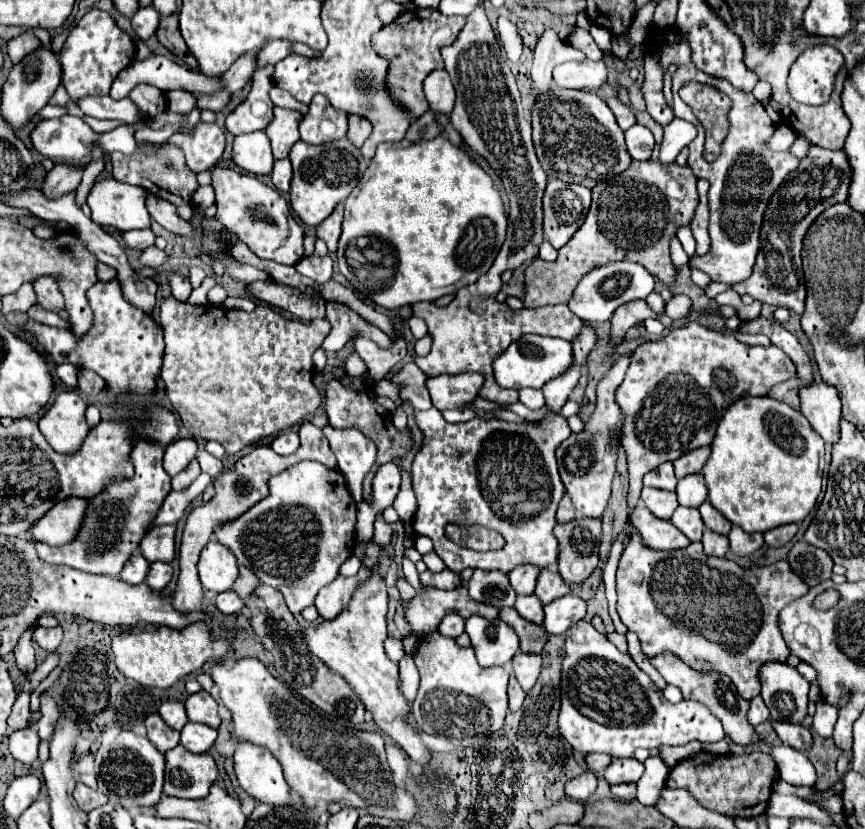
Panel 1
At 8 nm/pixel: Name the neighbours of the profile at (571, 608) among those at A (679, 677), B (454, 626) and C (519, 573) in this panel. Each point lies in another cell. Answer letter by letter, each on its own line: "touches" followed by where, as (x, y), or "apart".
A: apart
B: apart
C: apart

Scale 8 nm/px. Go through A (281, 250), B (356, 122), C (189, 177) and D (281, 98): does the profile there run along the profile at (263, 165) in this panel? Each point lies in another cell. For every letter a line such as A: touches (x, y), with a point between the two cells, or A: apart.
A: touches (248, 173)
B: apart
C: apart
D: apart

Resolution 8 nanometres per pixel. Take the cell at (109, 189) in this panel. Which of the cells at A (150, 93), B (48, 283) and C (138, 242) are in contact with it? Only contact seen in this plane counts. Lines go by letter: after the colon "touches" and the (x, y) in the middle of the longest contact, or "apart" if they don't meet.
A: apart
B: apart
C: touches (136, 228)

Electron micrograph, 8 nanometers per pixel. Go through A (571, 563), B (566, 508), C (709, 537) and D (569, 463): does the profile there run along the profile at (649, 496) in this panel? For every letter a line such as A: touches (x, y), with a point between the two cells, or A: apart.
A: apart
B: apart
C: apart
D: apart

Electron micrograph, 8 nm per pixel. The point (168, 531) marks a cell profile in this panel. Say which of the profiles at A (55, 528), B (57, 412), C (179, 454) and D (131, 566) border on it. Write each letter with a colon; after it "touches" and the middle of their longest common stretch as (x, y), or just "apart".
A: apart
B: apart
C: apart
D: touches (144, 557)

